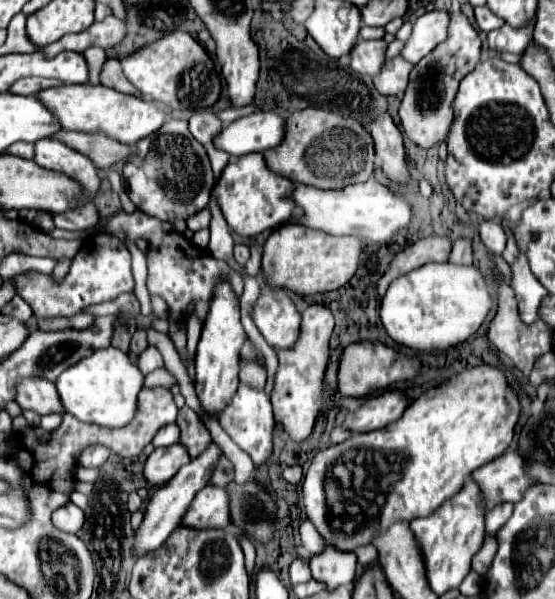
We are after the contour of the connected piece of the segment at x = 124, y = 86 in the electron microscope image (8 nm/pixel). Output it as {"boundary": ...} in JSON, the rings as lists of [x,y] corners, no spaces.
{"boundary":[[[109,55],[109,57],[105,59],[99,79],[101,79],[101,85],[111,87],[111,89],[115,89],[115,91],[131,93],[131,95],[141,95],[141,93],[139,93],[139,91],[125,79],[125,75],[123,75],[123,71],[121,71],[121,63],[119,63],[119,59],[113,57],[113,55]]]}

